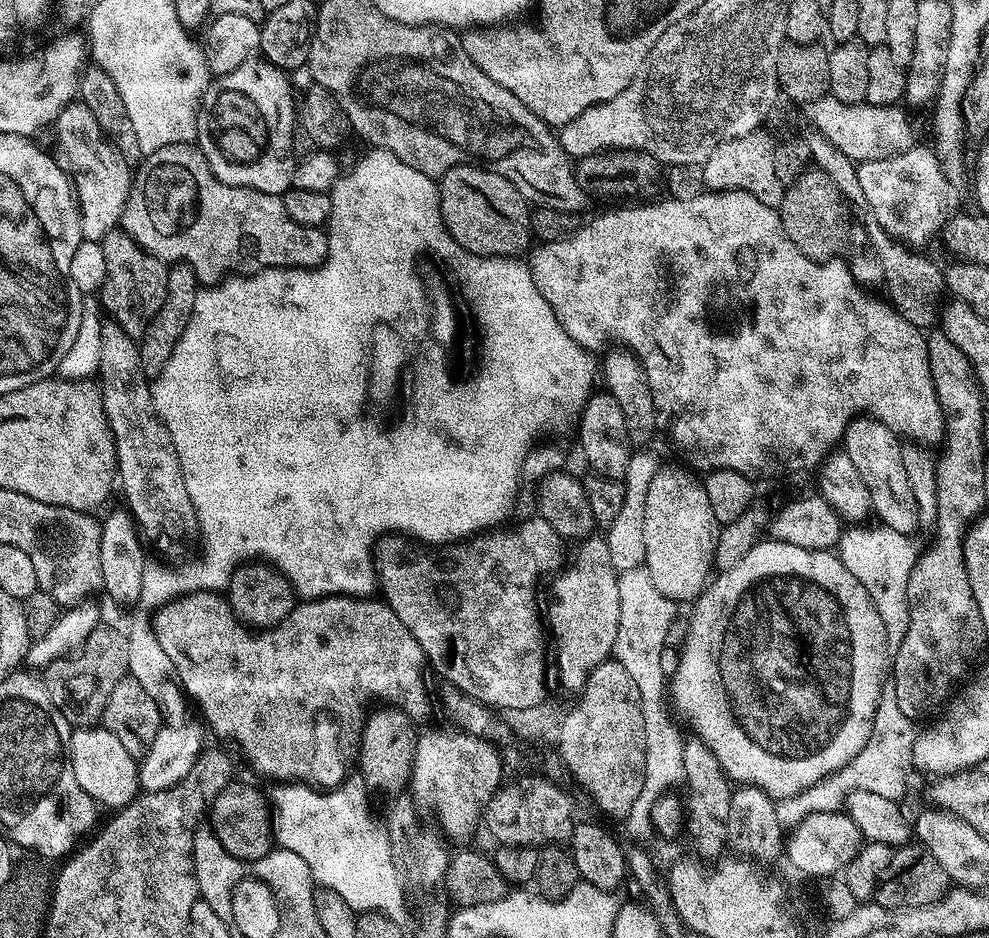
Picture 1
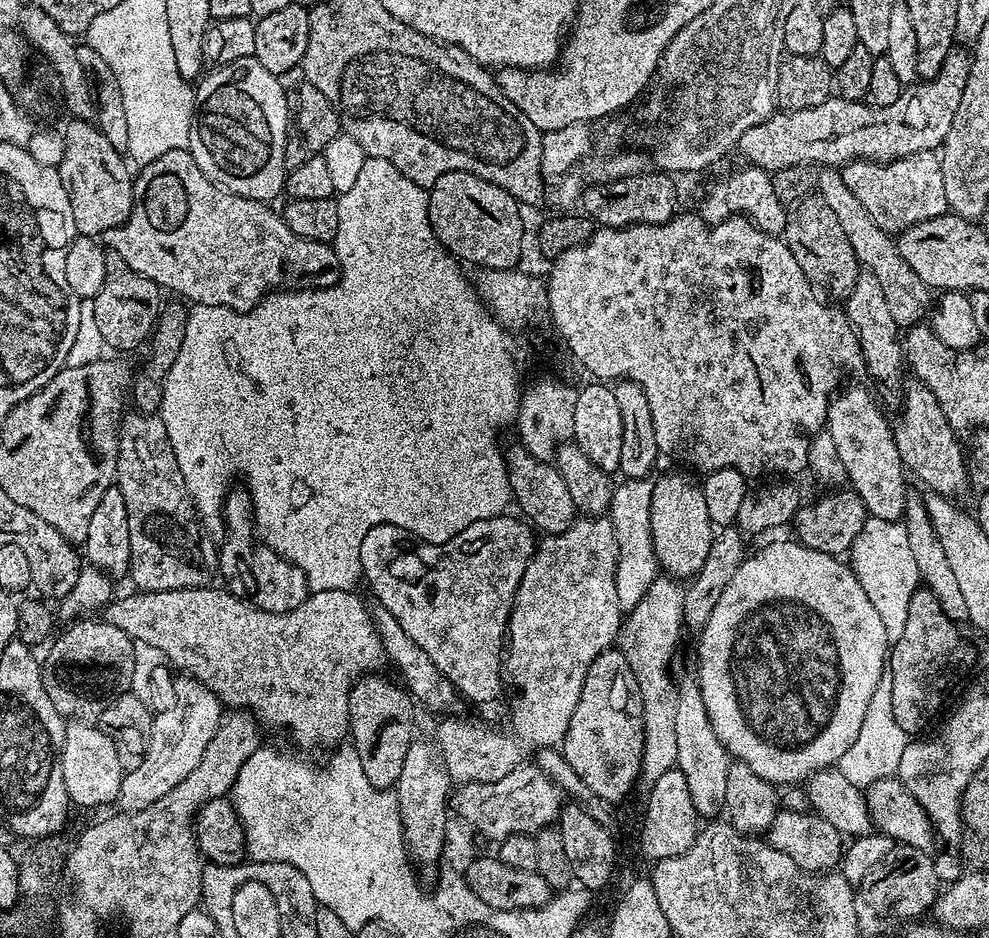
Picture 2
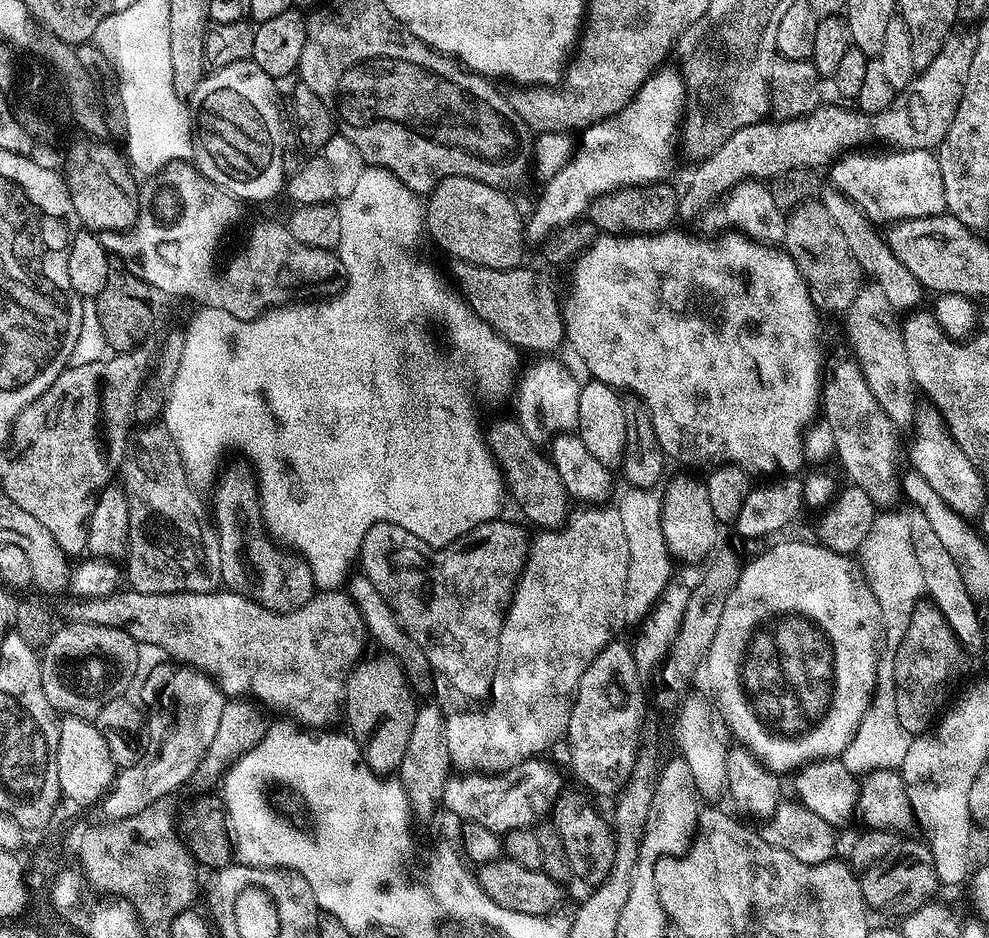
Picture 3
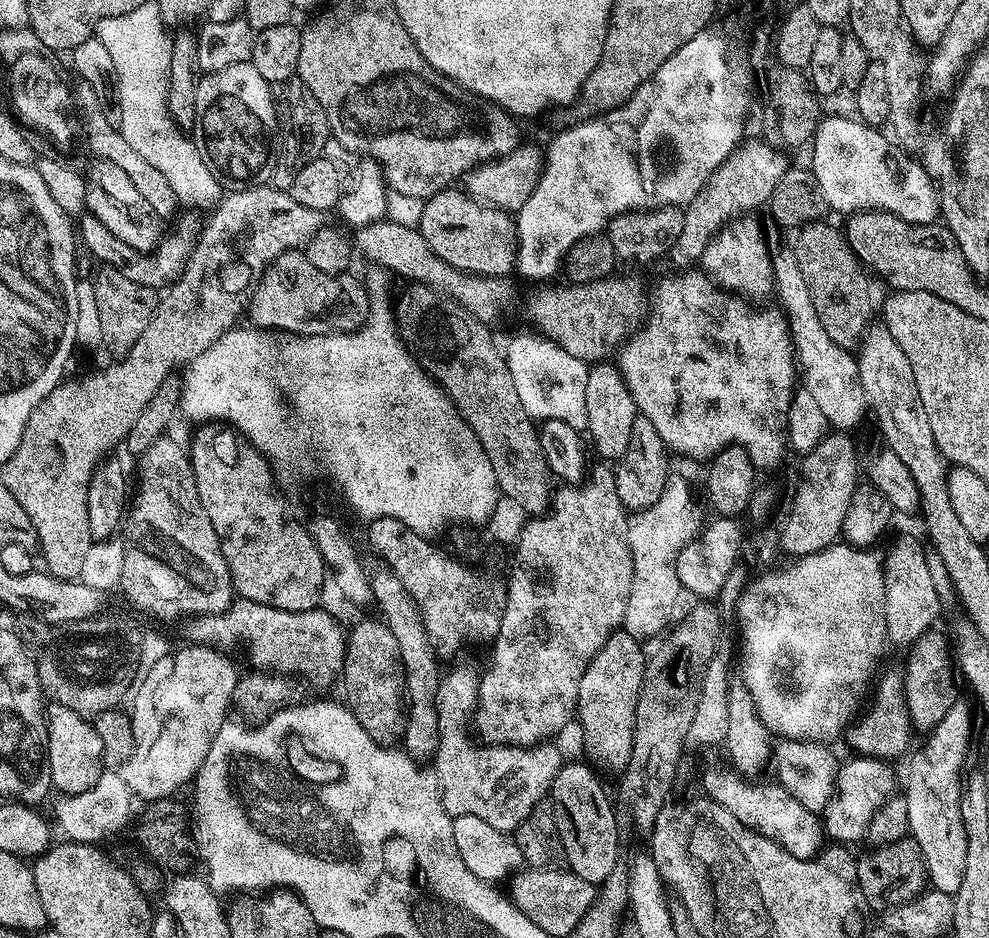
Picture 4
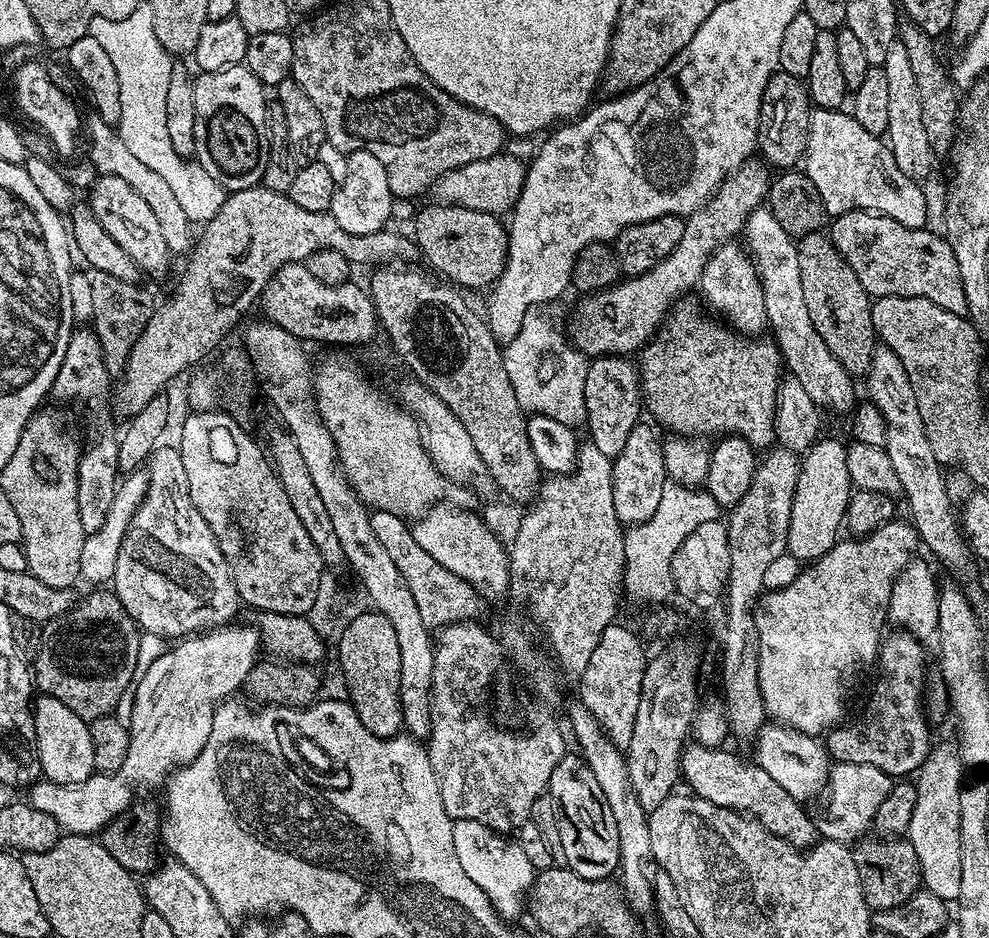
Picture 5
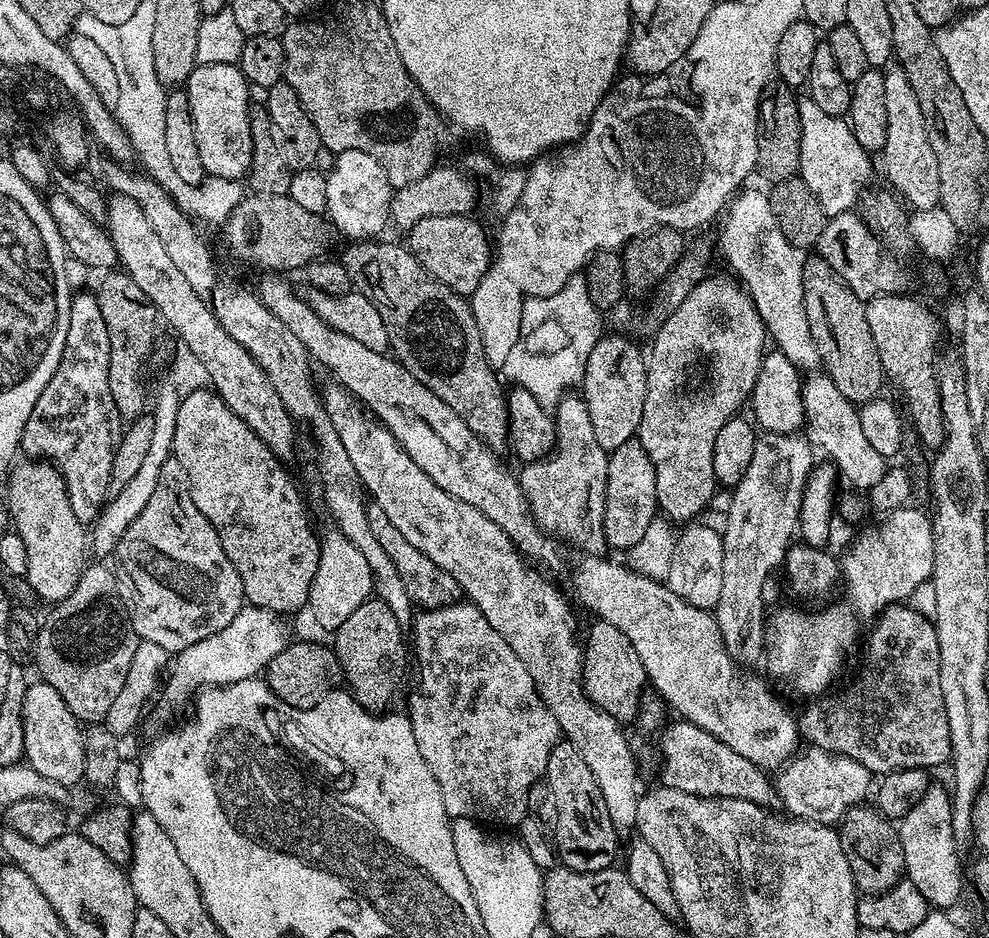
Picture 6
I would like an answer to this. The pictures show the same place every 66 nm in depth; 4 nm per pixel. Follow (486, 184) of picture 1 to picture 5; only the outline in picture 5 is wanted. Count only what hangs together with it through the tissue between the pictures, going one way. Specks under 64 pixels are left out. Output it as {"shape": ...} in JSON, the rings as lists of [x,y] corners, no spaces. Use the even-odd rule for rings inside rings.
{"shape":[[[431,203],[416,216],[414,243],[419,255],[434,272],[442,272],[447,281],[461,289],[487,289],[495,284],[508,257],[508,230],[505,221],[500,221],[503,219],[491,212],[470,210],[457,204]]]}

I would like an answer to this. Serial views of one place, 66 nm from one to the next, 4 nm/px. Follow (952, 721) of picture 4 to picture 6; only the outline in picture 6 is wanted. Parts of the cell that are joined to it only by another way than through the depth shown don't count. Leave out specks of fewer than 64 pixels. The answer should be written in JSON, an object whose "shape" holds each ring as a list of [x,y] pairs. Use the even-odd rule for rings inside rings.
{"shape":[[[929,786],[924,797],[898,821],[900,841],[904,847],[906,878],[922,890],[929,905],[936,910],[951,909],[951,904],[966,886],[966,876],[960,873],[958,841],[952,829],[952,797],[949,789]]]}

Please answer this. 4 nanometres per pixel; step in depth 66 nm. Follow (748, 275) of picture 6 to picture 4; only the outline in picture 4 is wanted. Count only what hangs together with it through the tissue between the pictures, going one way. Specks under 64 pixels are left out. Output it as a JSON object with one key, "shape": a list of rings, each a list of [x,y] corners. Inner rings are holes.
{"shape":[[[790,250],[781,256],[772,256],[772,279],[775,291],[779,292],[779,303],[786,315],[788,330],[792,334],[794,355],[798,361],[798,372],[802,377],[802,388],[810,392],[810,398],[818,402],[819,409],[826,414],[831,427],[836,430],[852,430],[869,415],[868,399],[862,390],[862,378],[858,374],[856,357],[849,349],[838,346],[830,334],[818,322],[814,314],[814,302],[810,290],[806,290],[806,278],[798,270],[798,258]]]}

